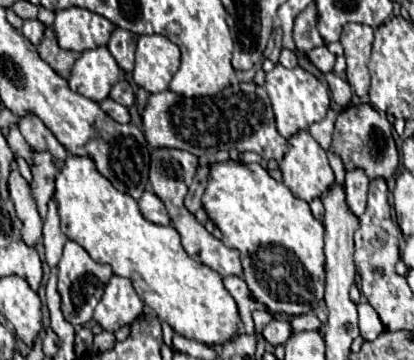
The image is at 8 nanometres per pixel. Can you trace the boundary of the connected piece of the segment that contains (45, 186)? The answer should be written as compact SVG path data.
M32 151L32 155L34 155L32 197L38 203L40 215L46 217L46 205L48 205L52 193L54 193L54 177L56 177L58 169L56 169L56 163L54 163L50 153L36 153L36 151Z

